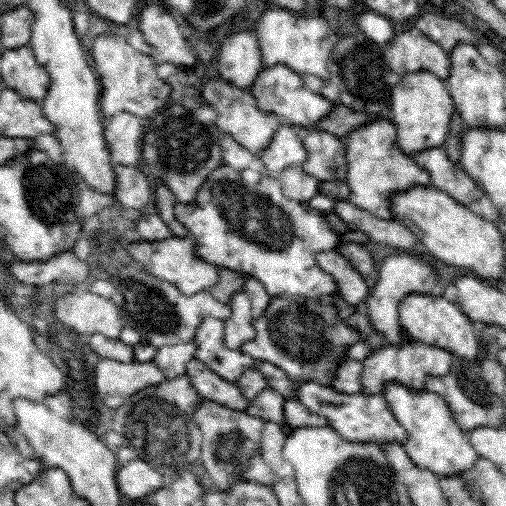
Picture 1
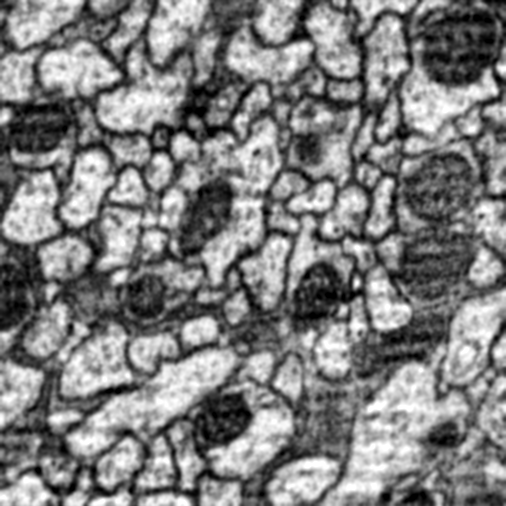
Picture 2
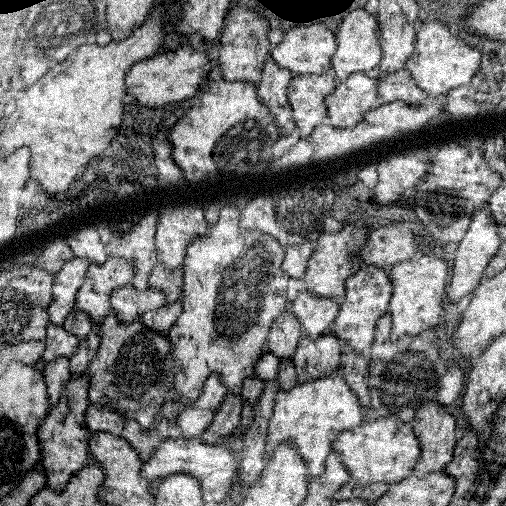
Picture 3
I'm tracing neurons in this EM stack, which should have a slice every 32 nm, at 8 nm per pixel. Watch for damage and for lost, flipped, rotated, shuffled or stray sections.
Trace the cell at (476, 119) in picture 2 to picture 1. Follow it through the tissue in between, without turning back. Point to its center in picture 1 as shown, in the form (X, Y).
(287, 493)

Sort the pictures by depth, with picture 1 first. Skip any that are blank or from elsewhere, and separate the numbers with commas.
1, 3, 2

